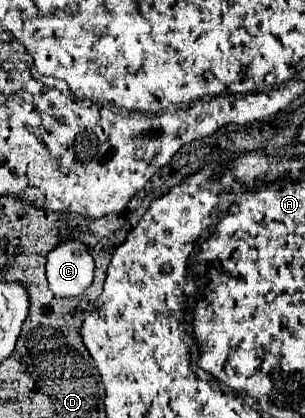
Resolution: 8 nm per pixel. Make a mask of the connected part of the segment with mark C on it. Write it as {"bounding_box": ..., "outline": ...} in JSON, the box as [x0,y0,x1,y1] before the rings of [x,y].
{"bounding_box":[46,239,94,297],"outline":[[[66,239],[46,257],[46,277],[50,291],[58,297],[82,295],[94,277],[94,259],[78,239]]]}

